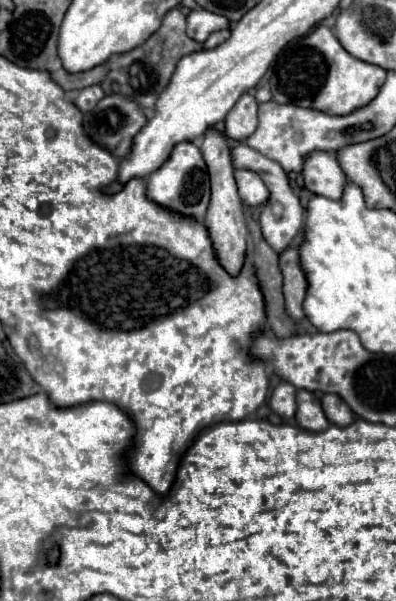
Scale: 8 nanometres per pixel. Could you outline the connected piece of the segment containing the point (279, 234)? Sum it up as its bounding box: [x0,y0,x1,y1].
[232,145,304,253]

